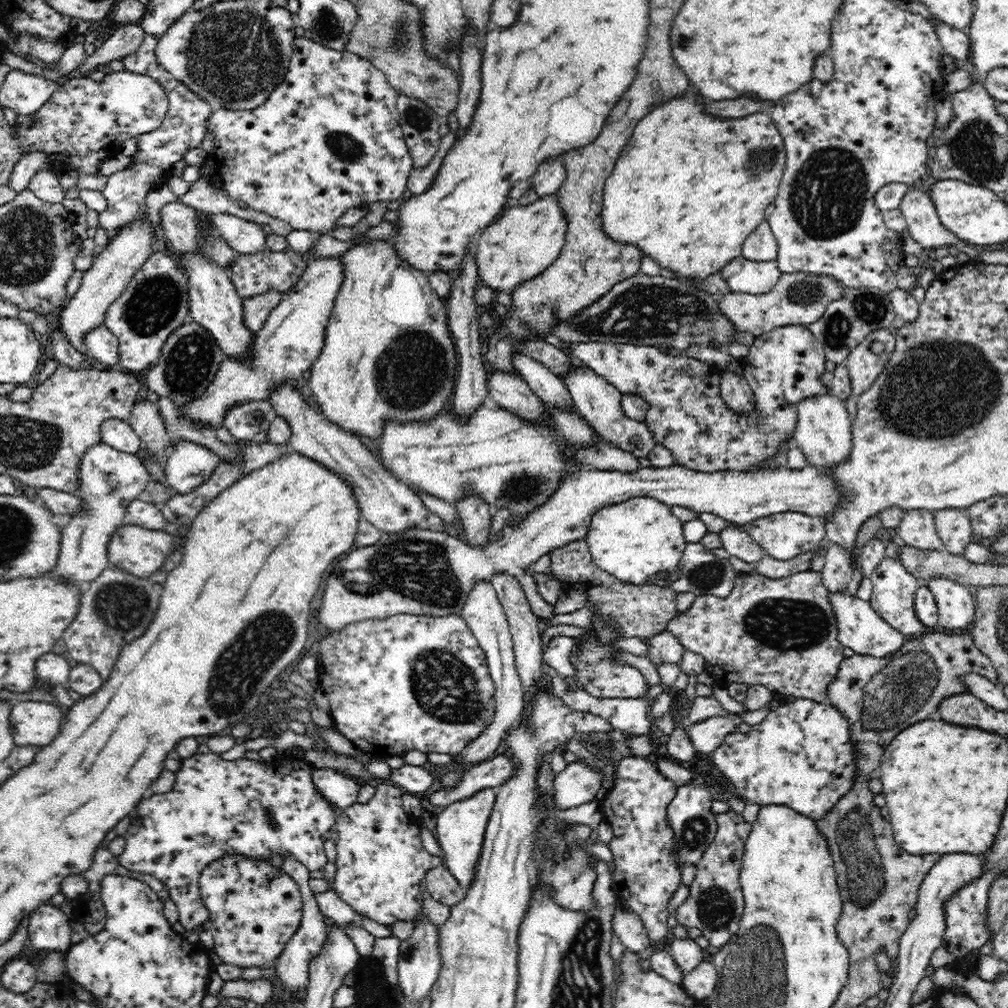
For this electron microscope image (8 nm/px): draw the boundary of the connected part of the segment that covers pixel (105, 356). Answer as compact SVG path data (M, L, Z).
M104 324L93 328L85 336L84 342L87 347L87 356L102 362L108 370L116 369L116 365L120 362L119 340Z

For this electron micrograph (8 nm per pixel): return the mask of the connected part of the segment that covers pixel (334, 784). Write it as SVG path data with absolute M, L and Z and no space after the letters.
M332 769L312 770L312 783L318 793L340 811L356 803L358 791L365 788L363 784L340 774Z

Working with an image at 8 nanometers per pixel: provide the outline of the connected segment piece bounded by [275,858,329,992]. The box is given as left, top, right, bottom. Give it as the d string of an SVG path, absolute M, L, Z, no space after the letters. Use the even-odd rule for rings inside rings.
M286 858L281 865L281 869L298 883L302 895L302 920L300 920L300 926L286 943L275 964L276 972L284 983L284 988L296 992L301 990L300 988L305 990L306 984L308 984L308 964L322 950L322 946L327 941L326 938L328 938L329 927L324 923L325 916L320 910L314 892L309 887L309 880L311 879L310 875L308 875L309 868L294 858Z

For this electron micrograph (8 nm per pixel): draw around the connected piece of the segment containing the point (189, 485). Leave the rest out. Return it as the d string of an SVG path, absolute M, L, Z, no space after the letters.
M175 440L163 462L166 480L174 492L190 492L208 480L219 460L219 456L207 446Z

